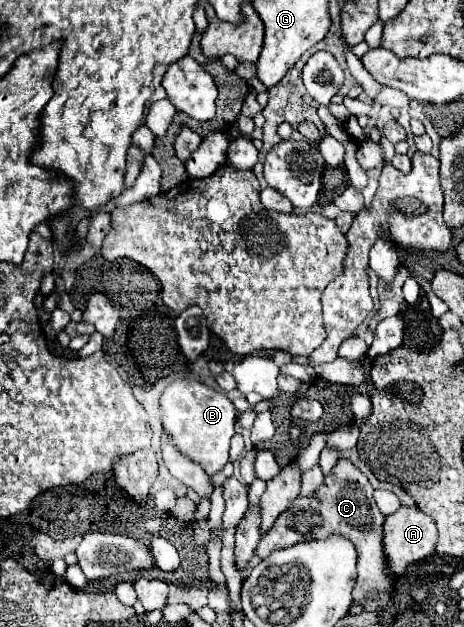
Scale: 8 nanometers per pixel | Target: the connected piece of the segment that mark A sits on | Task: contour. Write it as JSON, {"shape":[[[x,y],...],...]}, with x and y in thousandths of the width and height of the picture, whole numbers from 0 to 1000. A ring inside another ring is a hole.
{"shape":[[[864,809],[847,821],[830,828],[825,837],[825,869],[834,876],[834,892],[843,901],[843,914],[851,920],[873,917],[873,904],[894,892],[916,892],[938,882],[942,869],[942,837],[938,831],[912,818],[903,809]]]}

